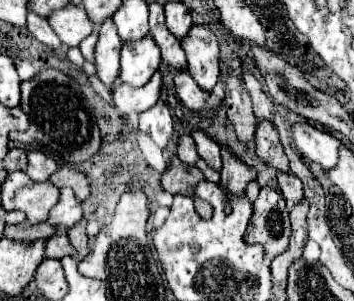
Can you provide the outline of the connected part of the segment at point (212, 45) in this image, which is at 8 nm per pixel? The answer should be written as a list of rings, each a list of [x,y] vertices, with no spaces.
[[[192,26],[180,44],[188,58],[188,72],[204,92],[212,92],[220,74],[220,52],[216,36],[204,26]]]

